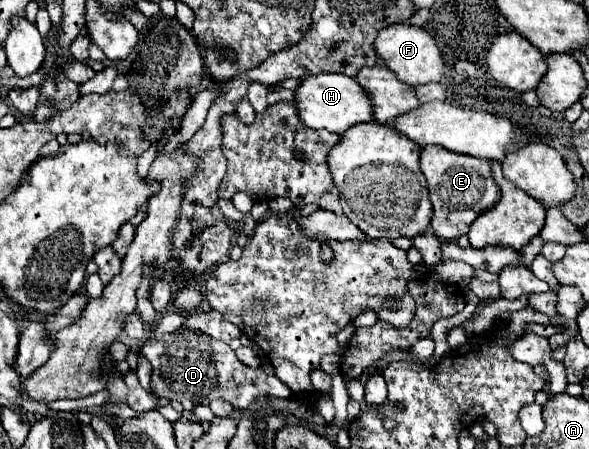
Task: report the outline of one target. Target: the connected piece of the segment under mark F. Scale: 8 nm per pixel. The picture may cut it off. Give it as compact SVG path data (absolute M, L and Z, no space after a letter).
M396 24L396 26L388 26L384 30L380 30L380 34L376 36L376 52L380 58L384 58L386 66L398 76L400 82L408 84L408 86L420 86L420 84L428 84L428 82L440 82L440 78L444 76L444 58L442 52L438 50L434 38L418 26L410 26L410 24Z

